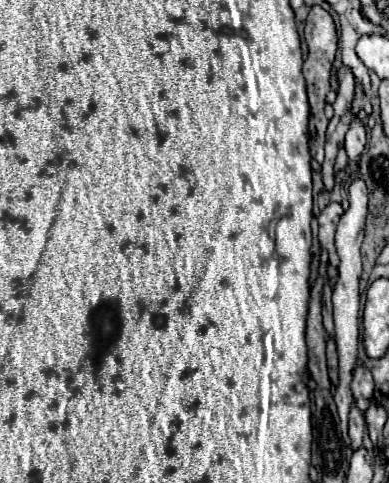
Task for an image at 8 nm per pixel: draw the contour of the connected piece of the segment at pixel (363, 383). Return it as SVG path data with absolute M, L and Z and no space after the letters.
M357 363L353 369L351 391L357 401L357 407L365 411L373 399L373 377L371 377L371 371L363 363Z

